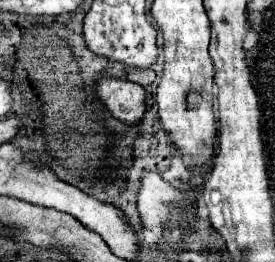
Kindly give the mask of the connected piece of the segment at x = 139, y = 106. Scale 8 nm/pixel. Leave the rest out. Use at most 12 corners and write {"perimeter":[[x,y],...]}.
{"perimeter":[[100,79],[96,93],[116,119],[142,121],[146,91],[124,79]]}

